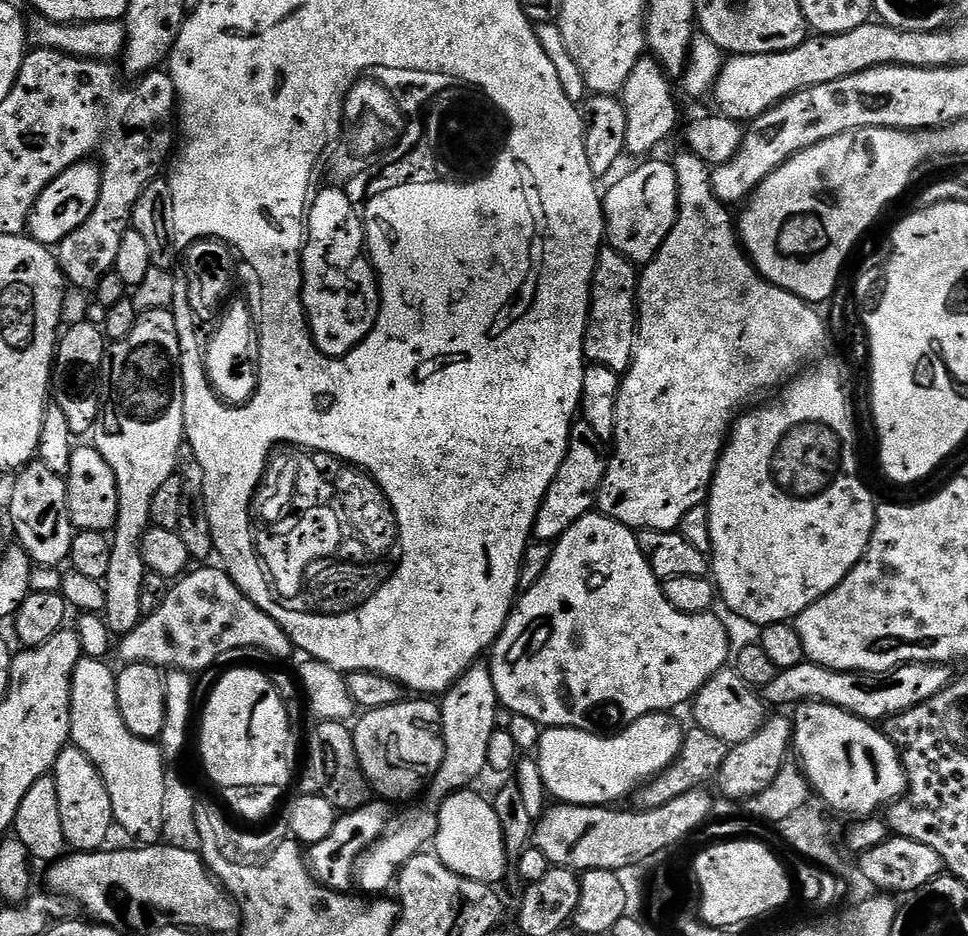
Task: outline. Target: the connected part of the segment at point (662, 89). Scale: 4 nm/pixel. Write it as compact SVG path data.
M651 58L640 60L622 80L622 103L626 110L627 155L644 158L676 128L676 96L672 93L673 81L664 73L660 63Z

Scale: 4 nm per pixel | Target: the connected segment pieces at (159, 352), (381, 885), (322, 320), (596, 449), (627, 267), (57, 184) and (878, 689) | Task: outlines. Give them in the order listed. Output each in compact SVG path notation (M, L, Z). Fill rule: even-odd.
M167 308L152 309L139 313L134 330L126 338L113 340L104 353L104 365L100 371L100 418L94 429L94 447L114 470L118 482L118 518L111 533L112 549L110 566L102 582L105 590L105 608L102 611L108 629L117 637L122 637L142 619L140 591L142 578L146 571L140 543L148 531L151 520L151 507L154 494L161 489L166 478L177 475L178 450L185 443L184 434L184 387L180 377L180 343L174 314Z
M477 662L472 665L472 667L466 669L463 674L459 678L457 678L454 683L451 684L451 686L448 687L448 691L443 693L442 699L439 701L439 708L440 708L440 714L441 714L441 733L444 736L444 757L442 758L441 762L441 768L437 770L436 775L432 777L430 783L427 785L426 793L428 792L428 797L425 798L424 804L420 804L417 806L417 808L412 808L409 810L408 814L404 815L403 817L400 816L391 821L390 827L387 829L387 831L384 833L383 836L380 836L377 838L377 840L369 845L367 849L356 860L356 866L355 866L355 883L359 886L362 891L361 893L364 894L384 894L387 892L384 892L393 887L394 881L398 875L398 870L403 868L404 863L406 863L407 860L410 858L414 858L416 855L419 854L419 852L425 851L435 841L436 838L436 831L438 830L438 818L440 817L440 803L444 801L444 799L447 796L452 795L453 792L459 792L461 790L467 789L469 786L475 785L472 784L475 782L476 779L479 778L480 775L485 774L486 769L488 768L488 760L487 755L489 753L490 749L490 738L491 735L494 734L496 729L498 728L498 722L496 722L496 708L498 709L498 701L496 698L496 691L494 690L494 682L492 681L492 673L490 671L489 665L484 662Z
M329 190L316 196L314 206L308 213L306 239L303 256L300 259L302 320L304 320L306 336L316 352L330 352L330 354L344 352L352 342L356 342L366 332L366 328L370 326L374 318L376 295L374 294L374 282L370 278L372 267L368 265L367 259L361 256L361 245L364 243L365 234L366 226L359 221L358 216L353 215L350 198L346 197L344 191ZM337 220L339 236L332 236L332 228L328 223L334 224Z
M583 422L573 423L568 440L566 458L550 486L546 490L546 498L536 515L536 521L532 527L535 539L540 542L555 542L559 540L578 518L588 515L596 508L596 500L600 496L602 478L608 469L608 456L606 444L590 430L590 426Z
M601 247L592 279L592 297L584 335L584 359L588 364L606 366L606 370L614 370L621 374L628 371L628 367L632 365L632 355L636 345L638 319L636 294L639 290L637 265L627 260L617 248Z
M81 162L70 166L58 178L42 190L38 202L34 202L32 213L28 219L27 235L45 246L59 246L67 236L74 234L78 226L82 226L99 202L99 192L102 190L102 168L96 162Z
M805 662L779 669L774 682L770 682L770 686L762 690L762 696L769 705L795 706L806 700L817 700L830 706L838 706L864 720L883 722L889 716L897 716L899 712L905 712L934 698L934 694L952 683L952 670L947 664L904 664L901 668L890 669L889 672L839 672L823 668L820 664Z

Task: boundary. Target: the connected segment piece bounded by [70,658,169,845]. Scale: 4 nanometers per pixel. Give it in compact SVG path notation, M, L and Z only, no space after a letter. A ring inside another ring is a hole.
M81 658L72 671L70 686L70 722L72 723L71 743L80 748L94 762L94 766L102 774L106 782L106 790L110 794L112 819L124 832L129 832L134 841L145 845L157 843L165 835L163 828L163 803L166 799L166 784L169 777L164 772L166 761L159 743L143 740L133 734L122 722L122 714L118 710L118 690L116 689L117 673L112 672L108 662Z

